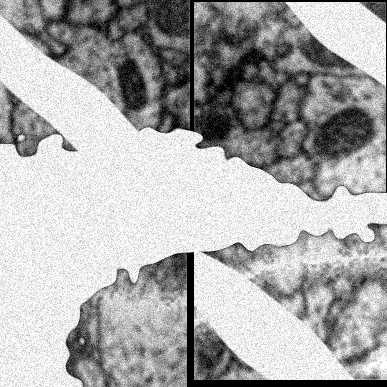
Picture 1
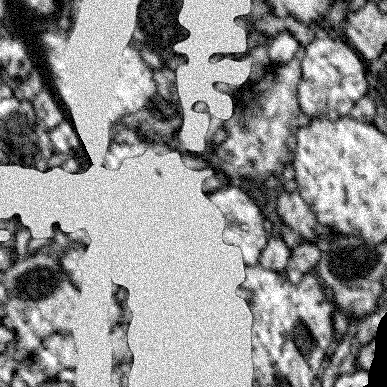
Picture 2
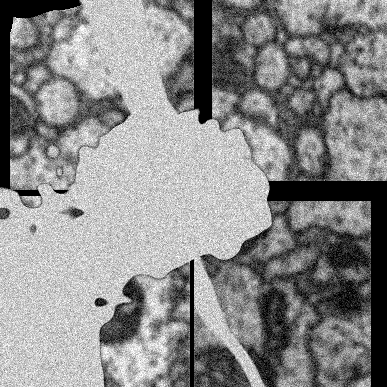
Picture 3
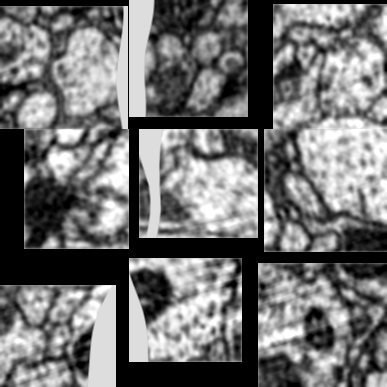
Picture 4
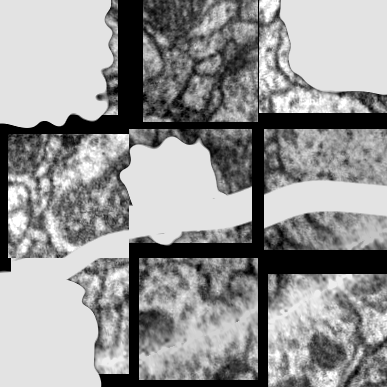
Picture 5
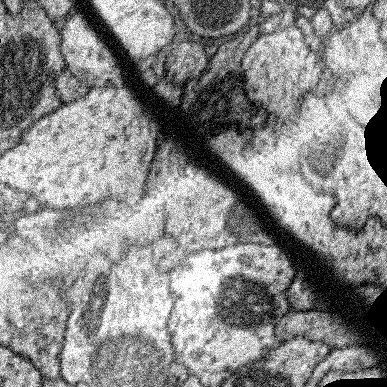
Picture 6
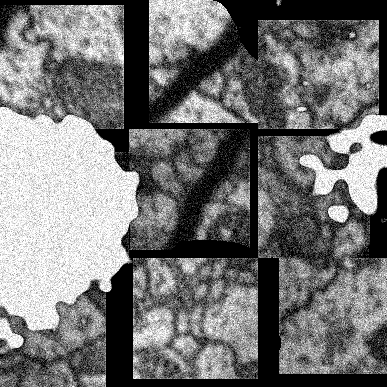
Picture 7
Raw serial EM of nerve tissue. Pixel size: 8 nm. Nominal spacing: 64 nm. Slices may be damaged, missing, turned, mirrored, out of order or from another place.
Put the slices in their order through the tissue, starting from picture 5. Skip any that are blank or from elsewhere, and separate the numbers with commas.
5, 2, 4, 1, 6, 3, 7

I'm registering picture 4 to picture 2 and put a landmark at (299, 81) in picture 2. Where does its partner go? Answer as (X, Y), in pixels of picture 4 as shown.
(320, 77)

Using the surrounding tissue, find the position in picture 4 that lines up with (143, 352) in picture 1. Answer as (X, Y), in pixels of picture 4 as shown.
(343, 160)

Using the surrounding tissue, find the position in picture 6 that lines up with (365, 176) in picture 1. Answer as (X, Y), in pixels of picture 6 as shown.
(224, 353)

